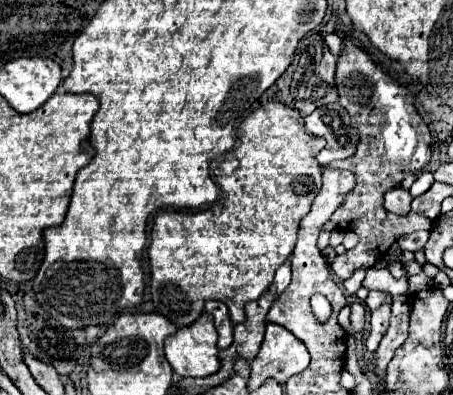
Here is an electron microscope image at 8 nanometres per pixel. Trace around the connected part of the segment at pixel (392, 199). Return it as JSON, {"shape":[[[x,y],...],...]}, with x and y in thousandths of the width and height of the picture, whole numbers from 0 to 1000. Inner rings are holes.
{"shape":[[[868,476],[868,481],[854,481],[850,486],[850,532],[854,537],[868,537],[868,542],[903,542],[903,516],[907,516],[907,491],[890,476]]]}

